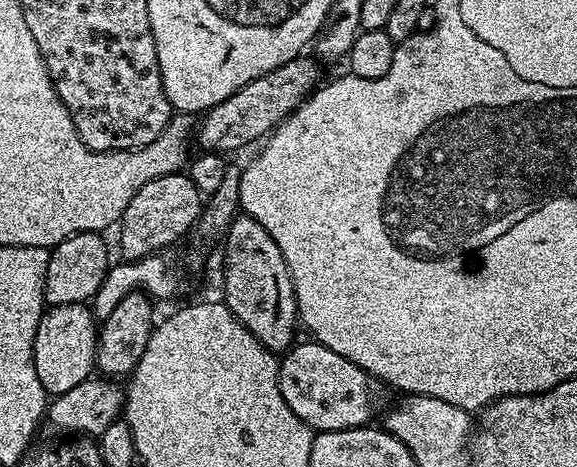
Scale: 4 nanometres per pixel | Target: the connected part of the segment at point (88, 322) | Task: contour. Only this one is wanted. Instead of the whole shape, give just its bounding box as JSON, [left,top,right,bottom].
[33,304,97,396]

